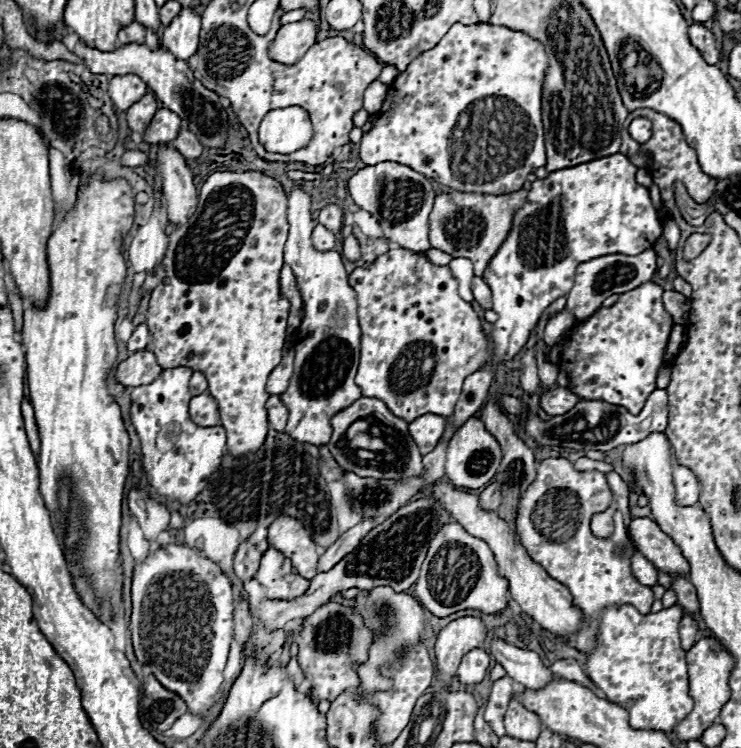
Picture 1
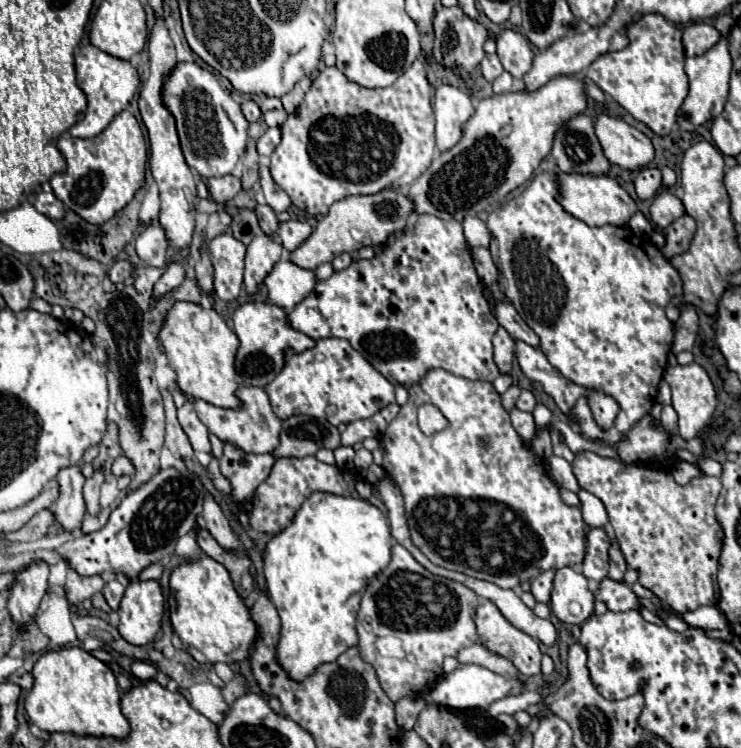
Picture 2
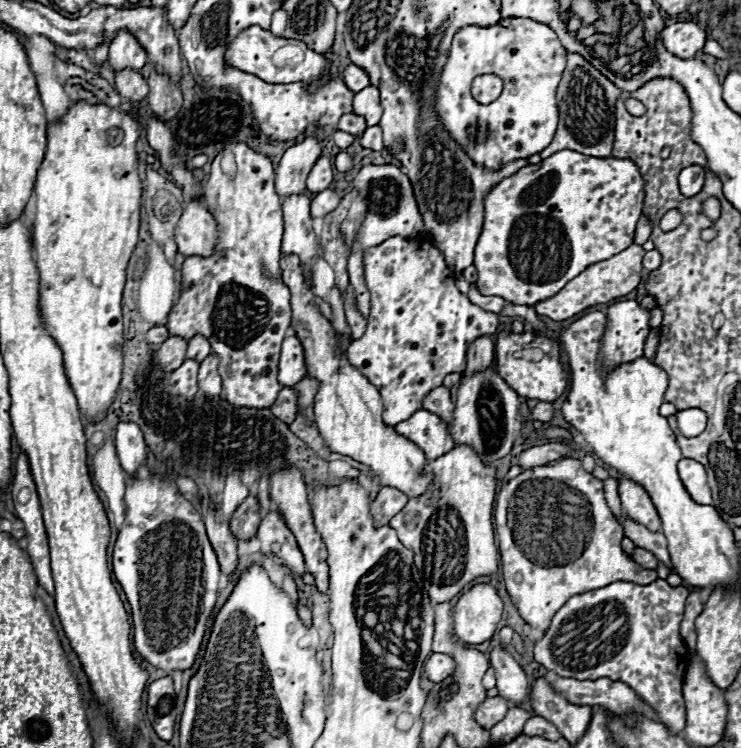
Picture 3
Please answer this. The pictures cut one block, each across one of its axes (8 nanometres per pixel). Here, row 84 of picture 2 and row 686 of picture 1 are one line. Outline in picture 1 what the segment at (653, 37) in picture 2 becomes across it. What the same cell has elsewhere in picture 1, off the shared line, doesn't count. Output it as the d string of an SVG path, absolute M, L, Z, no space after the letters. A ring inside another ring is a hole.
M678 604L646 616L634 606L614 606L602 614L598 648L588 656L588 676L610 702L628 710L632 728L672 732L694 706L688 696L686 652L678 638L682 616Z

